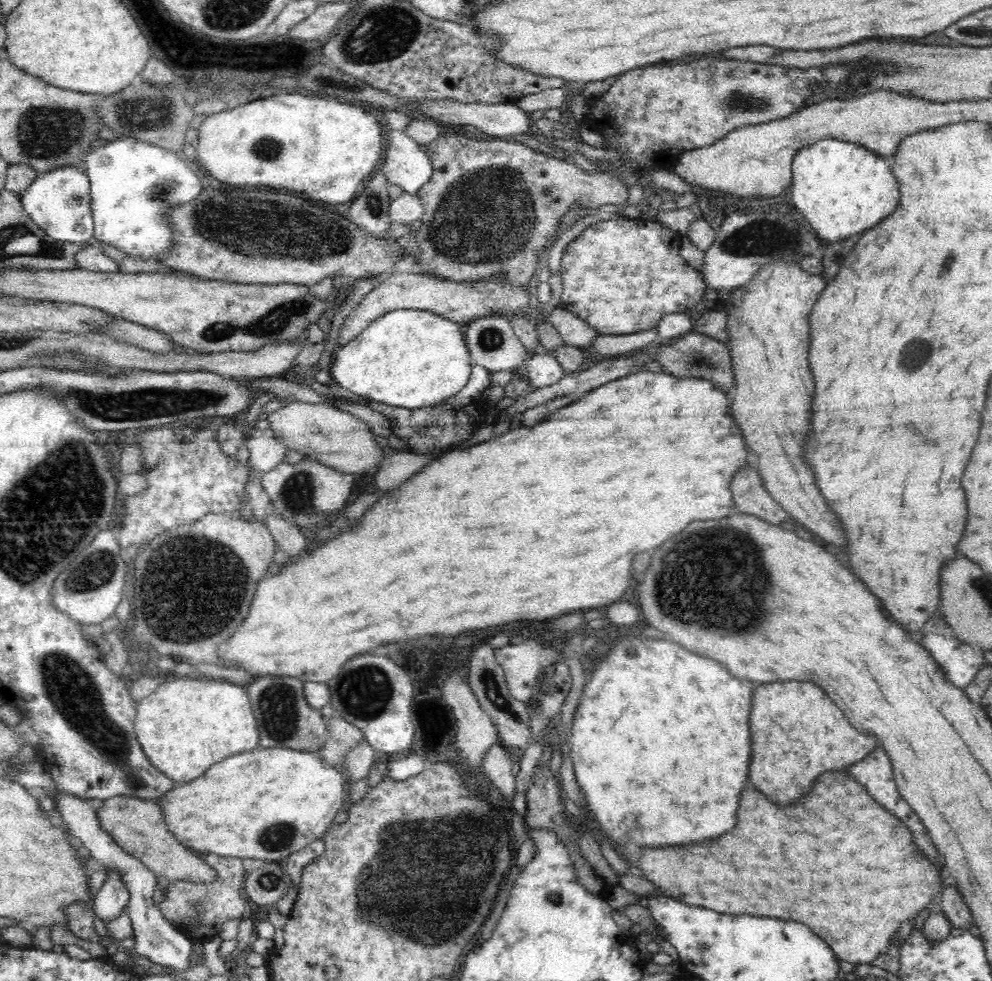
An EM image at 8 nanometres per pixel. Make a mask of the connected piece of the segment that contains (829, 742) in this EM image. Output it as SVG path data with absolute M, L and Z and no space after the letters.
M770 682L756 685L752 700L752 716L750 716L750 732L752 732L752 764L750 764L750 782L758 788L766 798L780 806L794 804L802 800L816 784L818 776L830 770L840 770L844 766L852 766L866 758L878 746L874 736L862 735L850 726L846 716L834 702L812 682Z

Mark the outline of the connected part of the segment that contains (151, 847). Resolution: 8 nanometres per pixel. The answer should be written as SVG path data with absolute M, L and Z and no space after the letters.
M113 797L104 800L97 812L101 827L124 851L142 861L159 880L186 880L195 884L210 884L218 880L218 873L192 850L184 847L176 835L170 833L158 800L132 797Z

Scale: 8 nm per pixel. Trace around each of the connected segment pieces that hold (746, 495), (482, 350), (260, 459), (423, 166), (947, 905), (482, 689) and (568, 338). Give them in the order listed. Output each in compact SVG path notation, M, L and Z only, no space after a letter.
M756 466L744 468L734 478L732 496L734 496L734 502L736 502L738 514L757 516L776 525L782 524L784 520L790 520L787 511L766 490Z
M486 316L470 321L468 324L464 324L464 326L464 338L471 356L470 364L472 366L480 365L490 372L502 372L502 370L513 372L524 365L531 355L518 340L514 329L512 329L509 316Z
M253 428L245 445L249 450L248 462L255 472L267 473L284 462L288 447L274 437L274 431Z
M391 130L385 163L380 171L390 185L416 195L429 181L433 164L427 152L420 150L420 145L406 132Z
M948 881L944 884L944 890L939 898L942 900L942 912L951 922L953 928L968 930L975 925L970 907L953 883Z
M485 642L470 653L467 681L470 683L472 693L476 695L476 700L480 703L482 710L487 712L492 722L496 724L502 746L509 750L513 748L523 754L532 742L532 728L530 727L532 713L525 703L514 698L514 695L510 693L504 669L498 664L492 645Z
M562 306L556 307L544 320L558 329L564 339L564 344L578 347L586 353L591 350L592 341L599 334L598 331L590 329L586 322L578 319L573 312Z

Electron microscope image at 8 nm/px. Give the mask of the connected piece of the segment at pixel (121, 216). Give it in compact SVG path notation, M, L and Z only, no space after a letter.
M124 137L93 147L84 156L84 166L90 181L94 238L134 258L158 263L168 255L174 239L166 214L180 204L192 202L202 192L195 165L162 147Z

